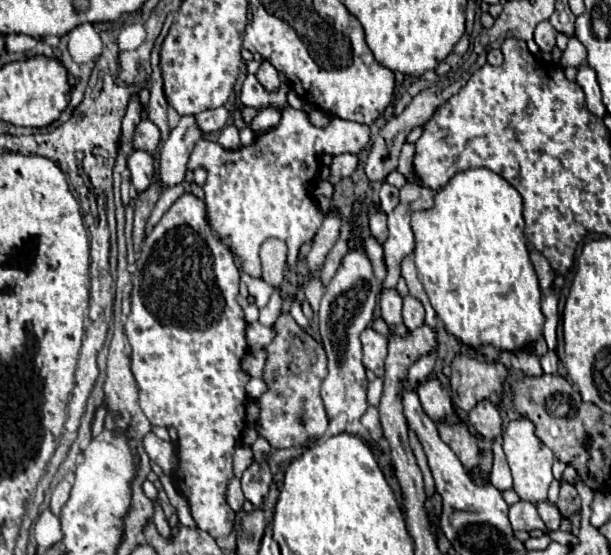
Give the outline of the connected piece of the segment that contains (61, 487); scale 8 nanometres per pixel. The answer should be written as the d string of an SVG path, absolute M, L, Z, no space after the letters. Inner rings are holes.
M62 480L62 482L54 488L54 492L52 492L52 500L50 500L50 510L52 510L54 516L60 516L64 504L68 502L70 488L72 488L72 486L70 486L66 480Z

